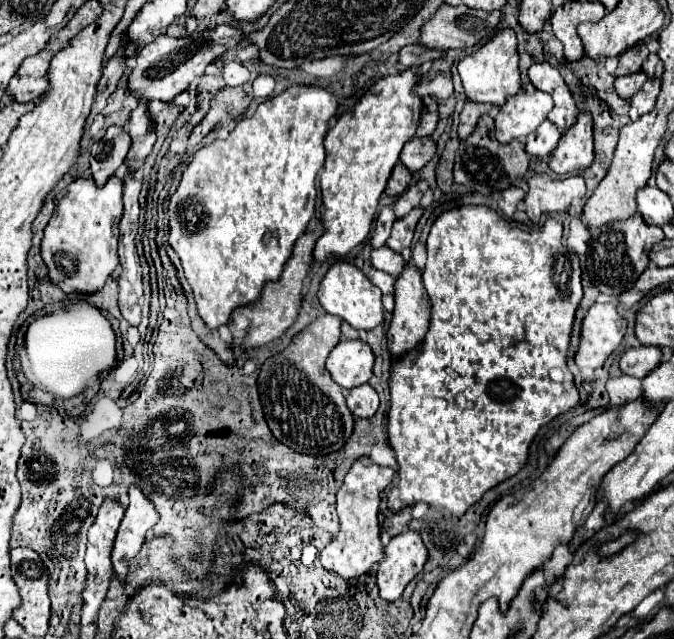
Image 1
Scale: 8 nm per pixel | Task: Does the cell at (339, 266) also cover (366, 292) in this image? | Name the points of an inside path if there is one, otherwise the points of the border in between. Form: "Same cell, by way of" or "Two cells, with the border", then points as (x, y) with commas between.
Same cell, by way of (355, 295)

